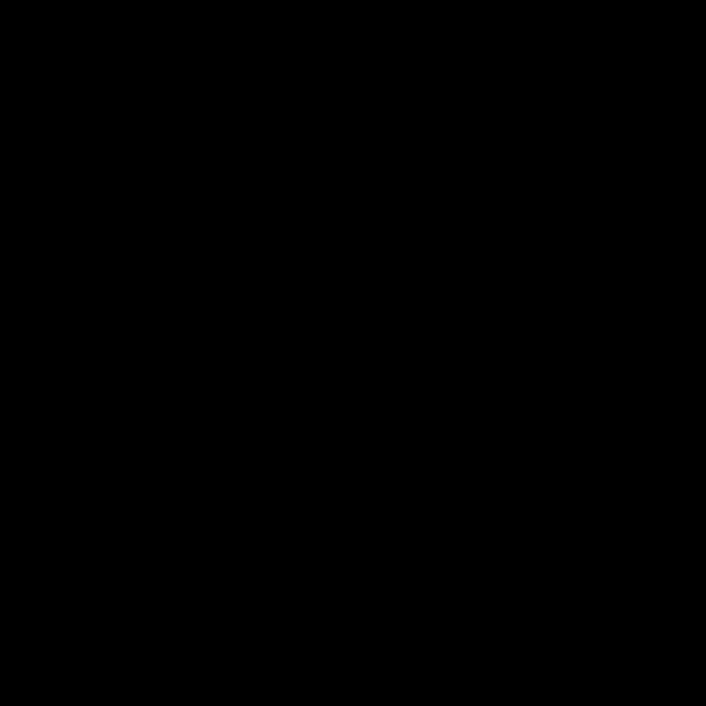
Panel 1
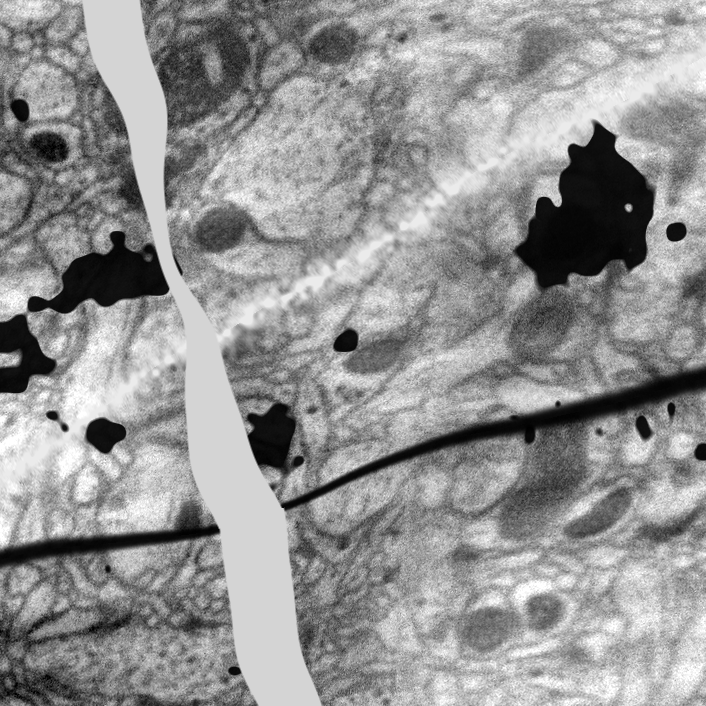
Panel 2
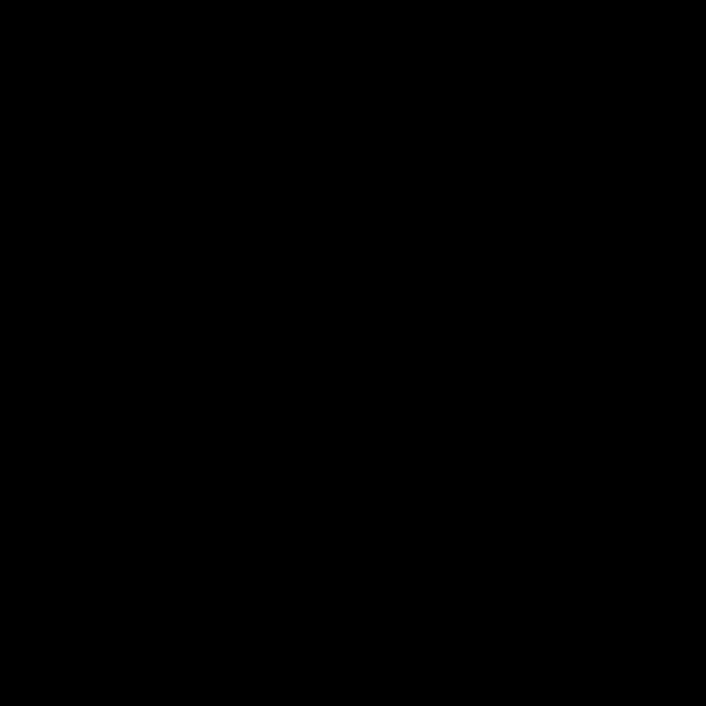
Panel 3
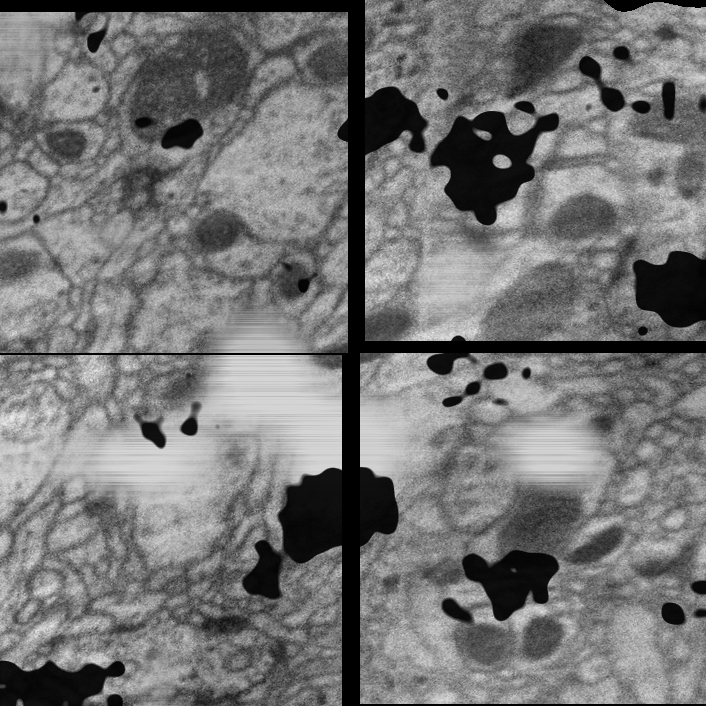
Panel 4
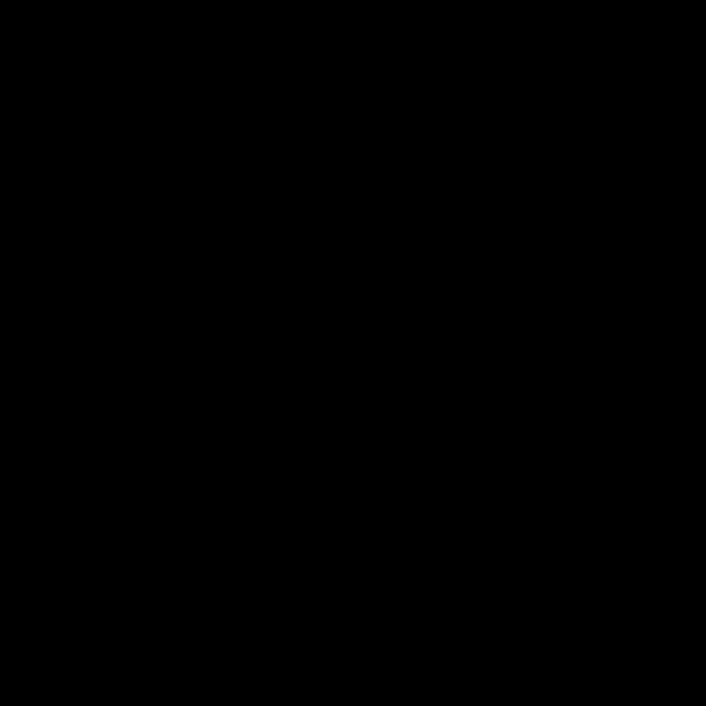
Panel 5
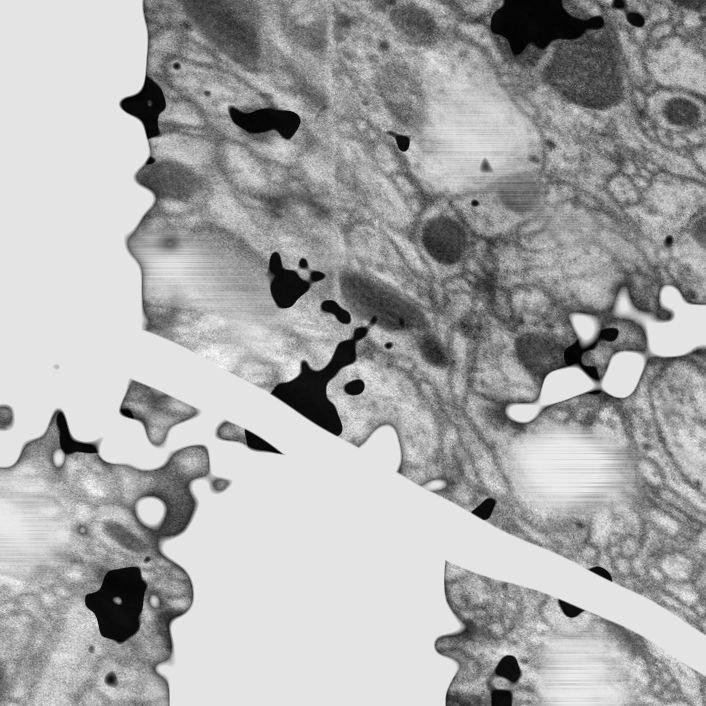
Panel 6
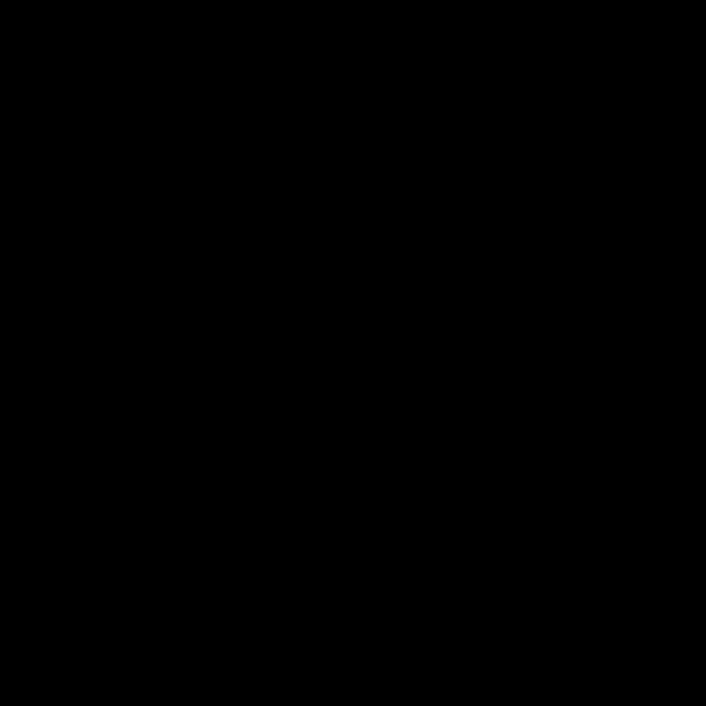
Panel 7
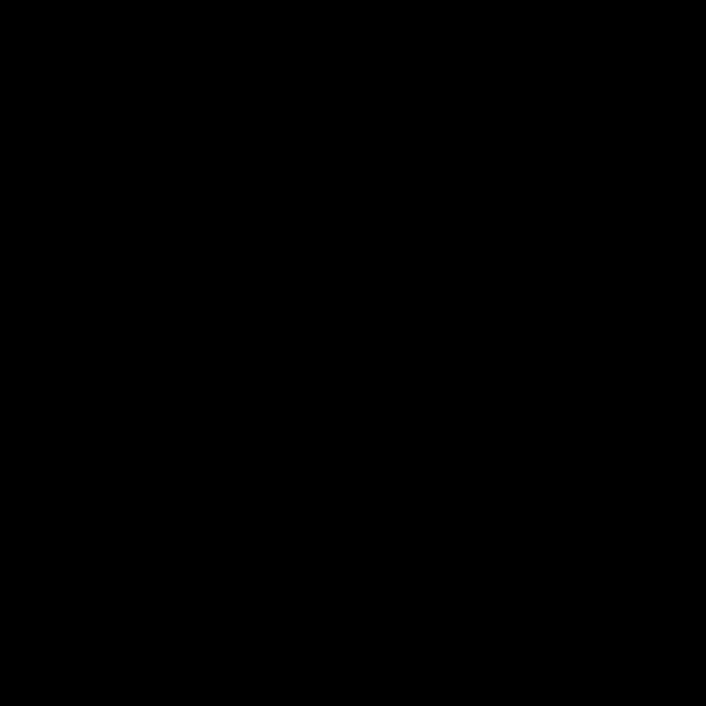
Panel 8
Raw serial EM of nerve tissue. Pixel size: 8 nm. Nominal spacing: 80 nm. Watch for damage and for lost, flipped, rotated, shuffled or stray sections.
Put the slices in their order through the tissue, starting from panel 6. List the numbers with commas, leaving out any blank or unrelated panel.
6, 4, 2

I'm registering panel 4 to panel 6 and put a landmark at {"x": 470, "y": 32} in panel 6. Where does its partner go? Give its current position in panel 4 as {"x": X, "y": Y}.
{"x": 279, "y": 68}

